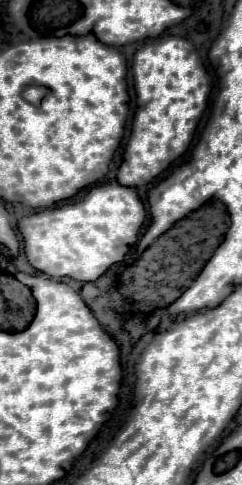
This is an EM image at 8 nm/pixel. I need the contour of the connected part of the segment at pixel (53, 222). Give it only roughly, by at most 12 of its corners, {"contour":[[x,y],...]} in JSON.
{"contour":[[93,187],[23,217],[49,277],[97,281],[137,243],[135,189]]}

